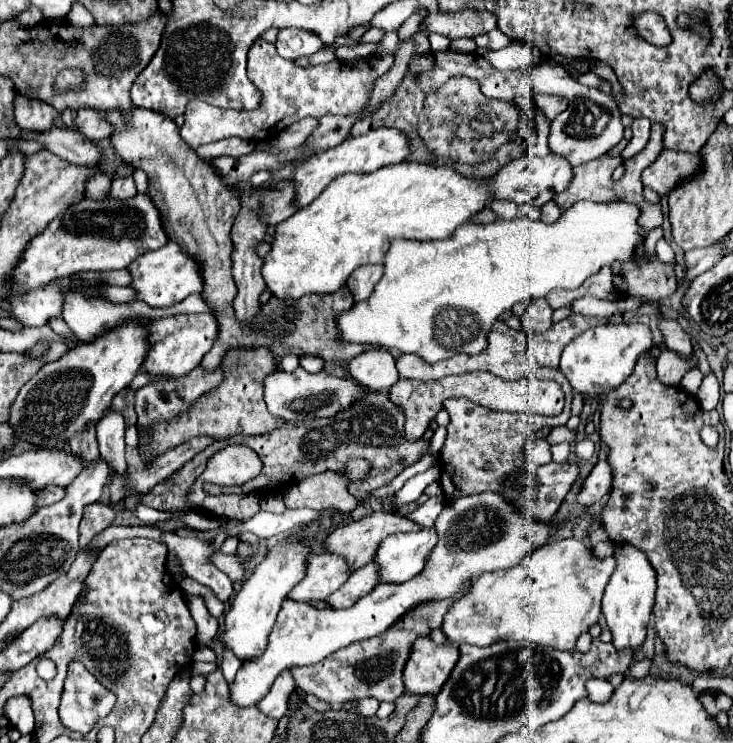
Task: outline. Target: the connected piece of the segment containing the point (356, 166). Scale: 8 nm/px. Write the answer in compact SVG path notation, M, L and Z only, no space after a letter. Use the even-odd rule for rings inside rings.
M379 127L379 129L371 129L367 135L361 137L349 137L347 141L343 141L341 145L315 155L311 159L307 159L297 173L293 175L293 181L297 185L297 203L299 207L309 205L317 195L321 195L325 191L325 187L337 179L339 175L345 173L371 173L379 167L385 165L393 165L393 163L401 163L407 159L407 155L411 155L411 143L407 143L407 137L403 135L403 131L395 131L393 127Z

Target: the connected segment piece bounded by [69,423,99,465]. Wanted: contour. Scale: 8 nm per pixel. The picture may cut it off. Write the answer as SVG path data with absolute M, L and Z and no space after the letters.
M91 423L91 427L85 427L83 431L79 431L79 435L73 435L69 439L71 451L75 451L77 455L83 457L83 463L87 465L89 461L99 457L99 449L97 449L97 439L95 439L95 425Z

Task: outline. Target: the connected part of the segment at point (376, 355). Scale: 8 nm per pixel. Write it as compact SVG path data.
M381 349L365 351L363 355L355 357L347 369L353 379L373 391L389 391L389 387L399 379L393 355Z

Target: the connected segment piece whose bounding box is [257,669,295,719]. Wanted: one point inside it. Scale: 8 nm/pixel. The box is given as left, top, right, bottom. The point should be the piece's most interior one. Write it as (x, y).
(274, 704)

